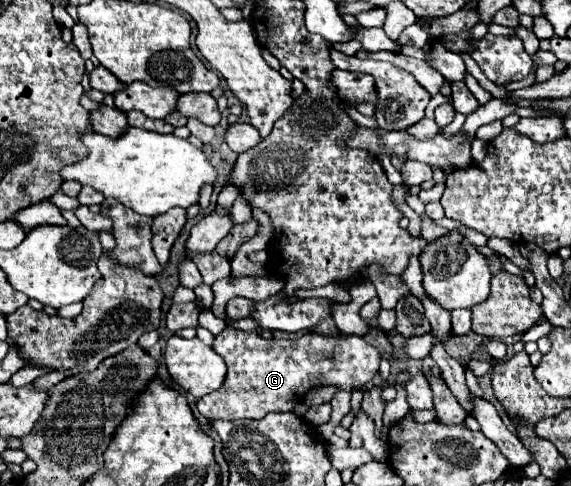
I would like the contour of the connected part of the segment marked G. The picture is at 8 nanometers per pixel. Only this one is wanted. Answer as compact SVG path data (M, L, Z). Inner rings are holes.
M225 328L215 336L213 348L225 358L227 376L217 392L197 400L197 410L207 420L261 420L269 412L291 412L293 406L315 386L361 390L379 370L377 348L359 336L327 338L309 332L297 340L265 340L257 332Z

